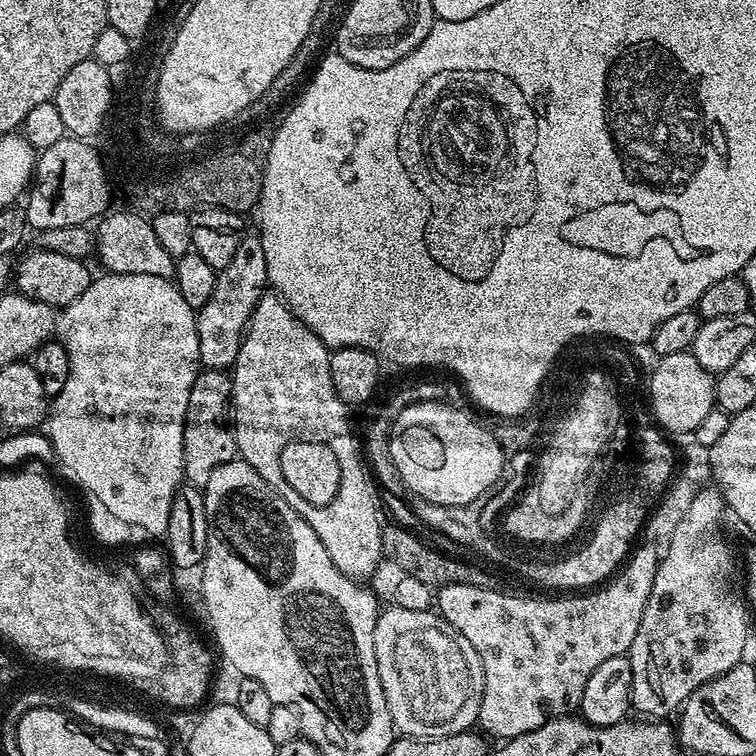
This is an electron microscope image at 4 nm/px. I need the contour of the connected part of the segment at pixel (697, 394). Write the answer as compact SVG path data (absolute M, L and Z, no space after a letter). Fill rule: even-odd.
M691 351L659 357L651 372L652 377L648 380L648 400L652 403L651 419L668 434L695 433L702 418L710 414L716 403L716 382L713 373L707 372L698 362L698 358L692 356Z

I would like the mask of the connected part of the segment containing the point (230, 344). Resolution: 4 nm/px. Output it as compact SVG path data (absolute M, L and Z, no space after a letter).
M246 234L230 258L230 266L216 273L216 286L210 302L196 312L198 330L198 354L204 368L228 370L235 365L238 350L244 341L244 331L248 328L248 319L254 314L260 297L269 287L266 274L266 253L262 250L259 235Z

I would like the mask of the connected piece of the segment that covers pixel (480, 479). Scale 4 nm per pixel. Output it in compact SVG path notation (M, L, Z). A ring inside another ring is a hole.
M431 400L411 404L396 416L392 423L392 434L388 437L388 453L392 466L400 475L400 483L413 492L413 497L426 502L438 502L442 506L462 506L481 499L496 484L496 479L506 472L506 452L497 437L488 433L476 420L471 420L460 408L449 402Z

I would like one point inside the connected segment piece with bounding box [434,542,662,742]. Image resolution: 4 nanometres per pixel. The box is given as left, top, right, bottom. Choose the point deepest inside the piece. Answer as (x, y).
(537, 655)

